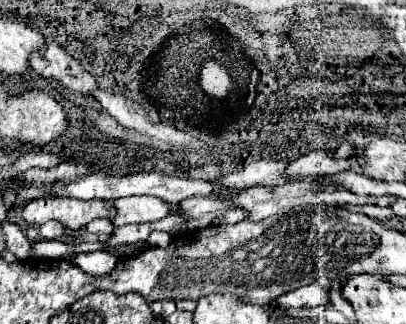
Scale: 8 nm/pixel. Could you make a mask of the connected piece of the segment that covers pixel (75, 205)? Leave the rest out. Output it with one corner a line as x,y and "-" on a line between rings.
53,195
33,199
25,203
23,207
23,219
29,225
41,225
55,219
71,229
81,229
89,221
99,219
99,217
111,219
115,213
117,211
113,203
103,201
103,199
81,201
73,197
53,197

